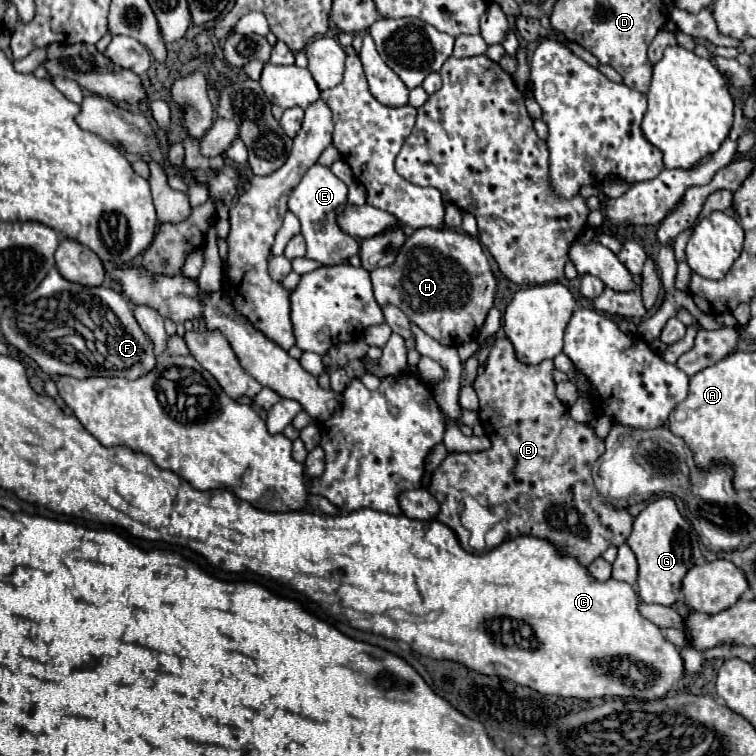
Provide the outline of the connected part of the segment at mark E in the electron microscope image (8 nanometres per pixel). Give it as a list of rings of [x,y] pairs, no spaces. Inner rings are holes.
[[[314,164],[308,168],[308,172],[302,176],[300,184],[292,190],[288,200],[288,210],[298,216],[301,224],[301,234],[306,240],[306,258],[316,260],[326,266],[340,264],[342,258],[356,256],[360,250],[360,244],[354,236],[346,234],[338,226],[338,216],[348,206],[348,188],[346,184],[332,174],[328,166]]]

